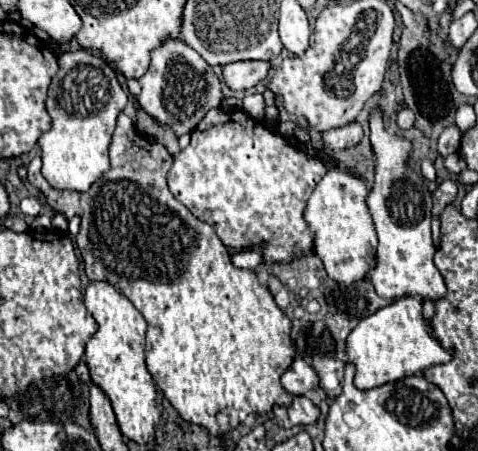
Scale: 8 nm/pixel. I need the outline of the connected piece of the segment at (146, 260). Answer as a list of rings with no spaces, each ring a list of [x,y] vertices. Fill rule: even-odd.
[[[121,114],[117,118],[117,128],[113,132],[113,140],[111,140],[111,146],[109,146],[109,156],[111,156],[111,168],[87,190],[87,192],[71,192],[71,190],[55,190],[47,184],[47,180],[43,178],[41,174],[41,156],[35,156],[31,160],[31,164],[27,166],[27,178],[29,182],[39,190],[43,192],[43,196],[47,198],[47,204],[59,212],[59,214],[65,214],[69,220],[73,216],[79,216],[81,218],[81,232],[75,236],[75,244],[81,252],[81,258],[85,260],[85,272],[91,280],[107,280],[111,282],[115,288],[119,288],[133,304],[135,308],[143,314],[143,318],[147,320],[147,348],[145,348],[145,354],[147,354],[147,368],[155,380],[155,384],[161,388],[161,392],[165,394],[165,398],[171,402],[171,406],[181,414],[183,420],[187,422],[193,422],[193,424],[199,424],[199,426],[205,426],[211,434],[227,434],[231,432],[239,422],[243,422],[249,414],[265,414],[271,410],[273,404],[291,404],[293,396],[281,386],[279,378],[281,374],[291,366],[293,362],[293,344],[291,344],[291,338],[289,338],[289,330],[291,330],[291,320],[287,318],[287,314],[275,304],[273,300],[273,294],[269,292],[267,286],[259,284],[257,280],[257,274],[253,270],[243,270],[243,268],[235,268],[233,262],[231,262],[231,254],[229,250],[225,248],[225,244],[219,240],[219,236],[215,234],[215,230],[207,224],[207,222],[201,222],[199,218],[195,218],[167,188],[167,182],[165,182],[165,176],[167,176],[167,170],[171,168],[173,164],[173,156],[167,152],[167,148],[159,142],[151,142],[147,138],[143,138],[137,130],[135,130],[135,122]]]

